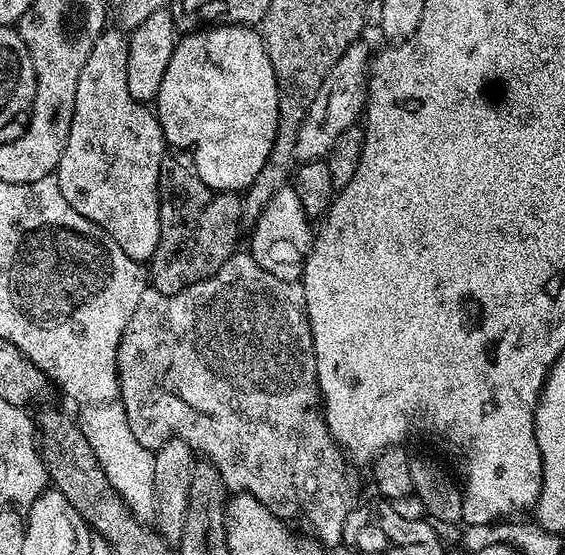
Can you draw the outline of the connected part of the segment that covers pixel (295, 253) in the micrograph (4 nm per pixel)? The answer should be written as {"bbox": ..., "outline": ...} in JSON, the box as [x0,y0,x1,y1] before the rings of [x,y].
{"bbox":[248,186,316,280],"outline":[[[293,186],[282,187],[276,197],[264,205],[264,213],[260,213],[253,223],[248,254],[268,273],[282,279],[297,280],[302,274],[302,264],[314,246],[316,231],[313,226],[310,228],[310,223],[311,216],[304,213],[304,205],[300,205],[300,197],[296,197]]]}

